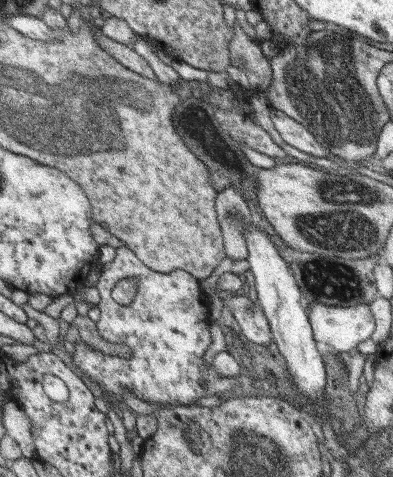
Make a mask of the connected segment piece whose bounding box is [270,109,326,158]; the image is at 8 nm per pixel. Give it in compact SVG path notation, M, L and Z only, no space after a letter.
M276 109L271 110L270 120L285 144L313 157L326 157L322 143L313 137L299 122L288 118Z

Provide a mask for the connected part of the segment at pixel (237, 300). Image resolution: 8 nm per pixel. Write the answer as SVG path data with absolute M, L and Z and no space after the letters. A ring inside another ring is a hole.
M232 295L230 301L230 312L241 334L251 343L267 345L271 340L270 328L258 303L241 295Z

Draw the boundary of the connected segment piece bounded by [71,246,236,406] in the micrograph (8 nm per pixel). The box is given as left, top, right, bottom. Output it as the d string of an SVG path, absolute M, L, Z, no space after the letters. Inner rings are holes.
M121 246L115 249L115 256L105 264L102 264L99 267L99 277L97 277L97 283L94 286L97 289L99 294L99 303L96 304L96 307L99 309L99 320L95 322L97 332L99 333L101 339L106 340L107 342L113 342L113 344L121 344L121 348L128 348L129 352L115 352L113 356L107 356L105 352L97 351L95 348L87 346L87 344L83 344L83 342L79 342L78 344L74 344L74 352L71 354L71 362L73 362L81 372L88 375L91 380L94 380L99 385L105 394L114 396L119 404L122 403L123 398L121 396L122 390L126 389L133 394L133 397L137 397L142 401L145 401L147 404L153 405L163 405L163 403L169 403L169 406L175 405L193 405L197 404L198 398L202 396L218 396L221 392L227 392L228 390L232 390L235 387L236 379L234 377L227 376L217 376L215 374L215 370L209 366L209 368L205 368L203 366L203 362L201 362L201 356L203 356L203 352L207 350L207 346L209 346L209 330L207 330L207 322L205 322L205 318L207 318L207 300L205 300L205 296L201 294L201 287L199 286L198 280L193 278L191 274L182 270L175 270L167 273L155 272L153 269L150 269L148 265L145 265L132 251L132 249L128 249L125 246ZM123 278L133 278L133 280L137 280L137 289L135 290L135 295L129 304L127 305L119 305L111 299L110 292L113 288L114 284L118 280L123 280Z

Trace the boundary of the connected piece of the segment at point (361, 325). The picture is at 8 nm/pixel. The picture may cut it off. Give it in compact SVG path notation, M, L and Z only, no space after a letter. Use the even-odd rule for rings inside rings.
M310 302L308 315L311 317L312 329L317 340L333 347L335 355L340 352L355 352L357 344L367 340L374 329L374 320L367 303L338 307Z

